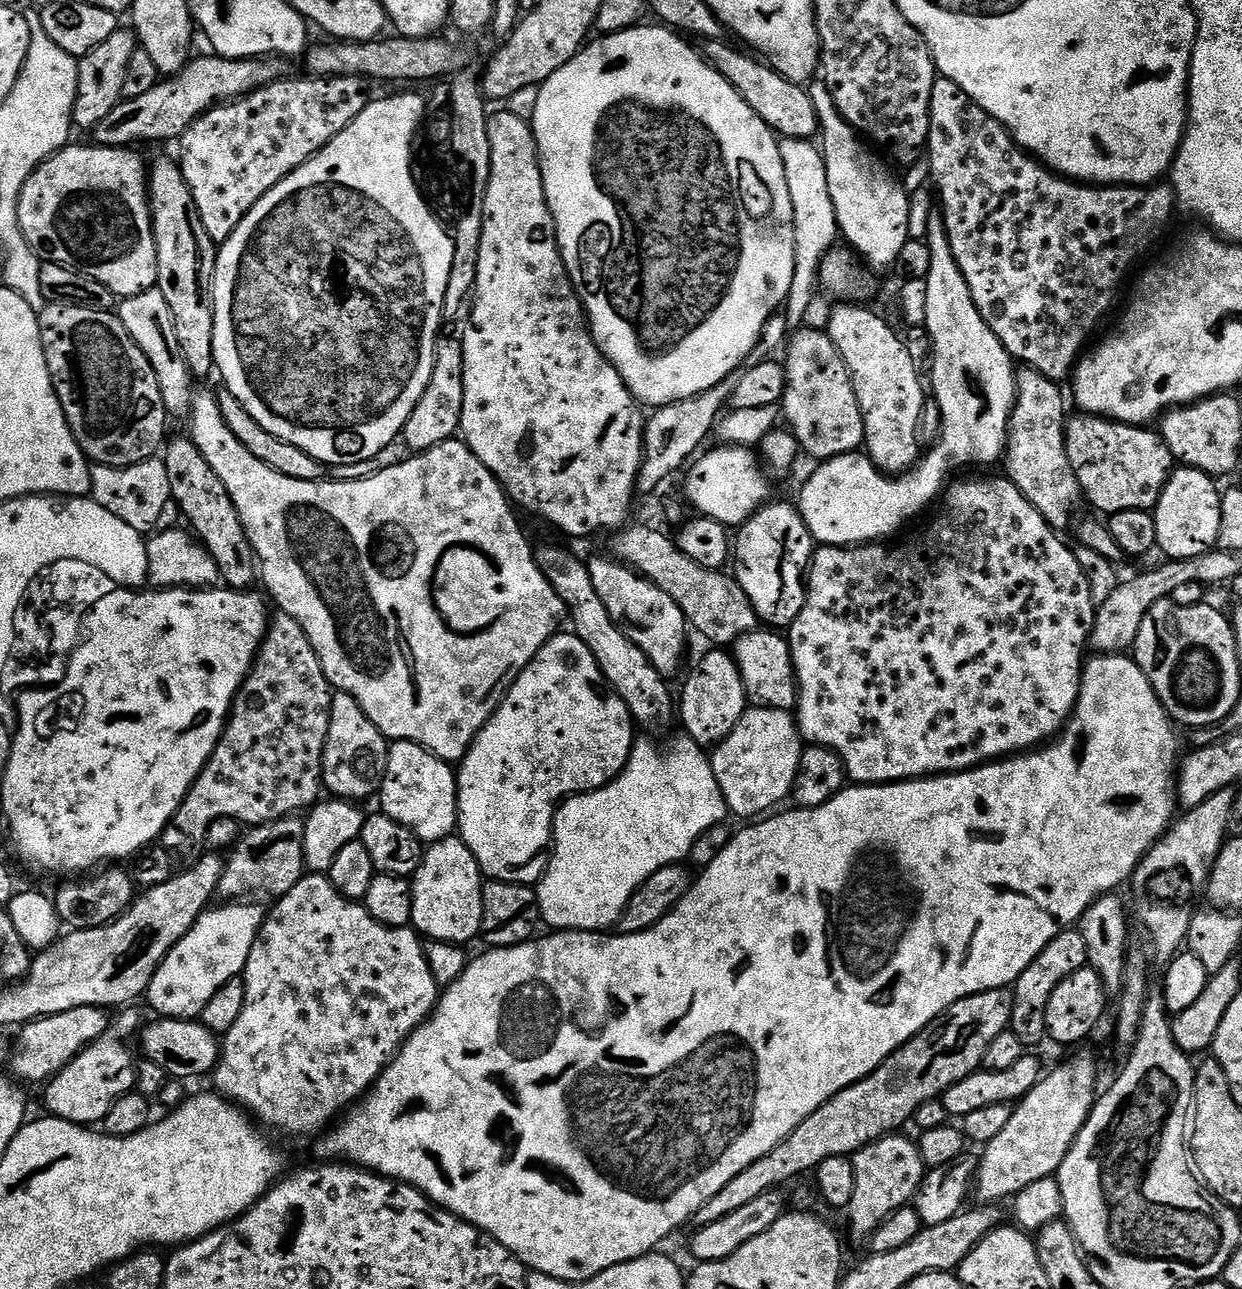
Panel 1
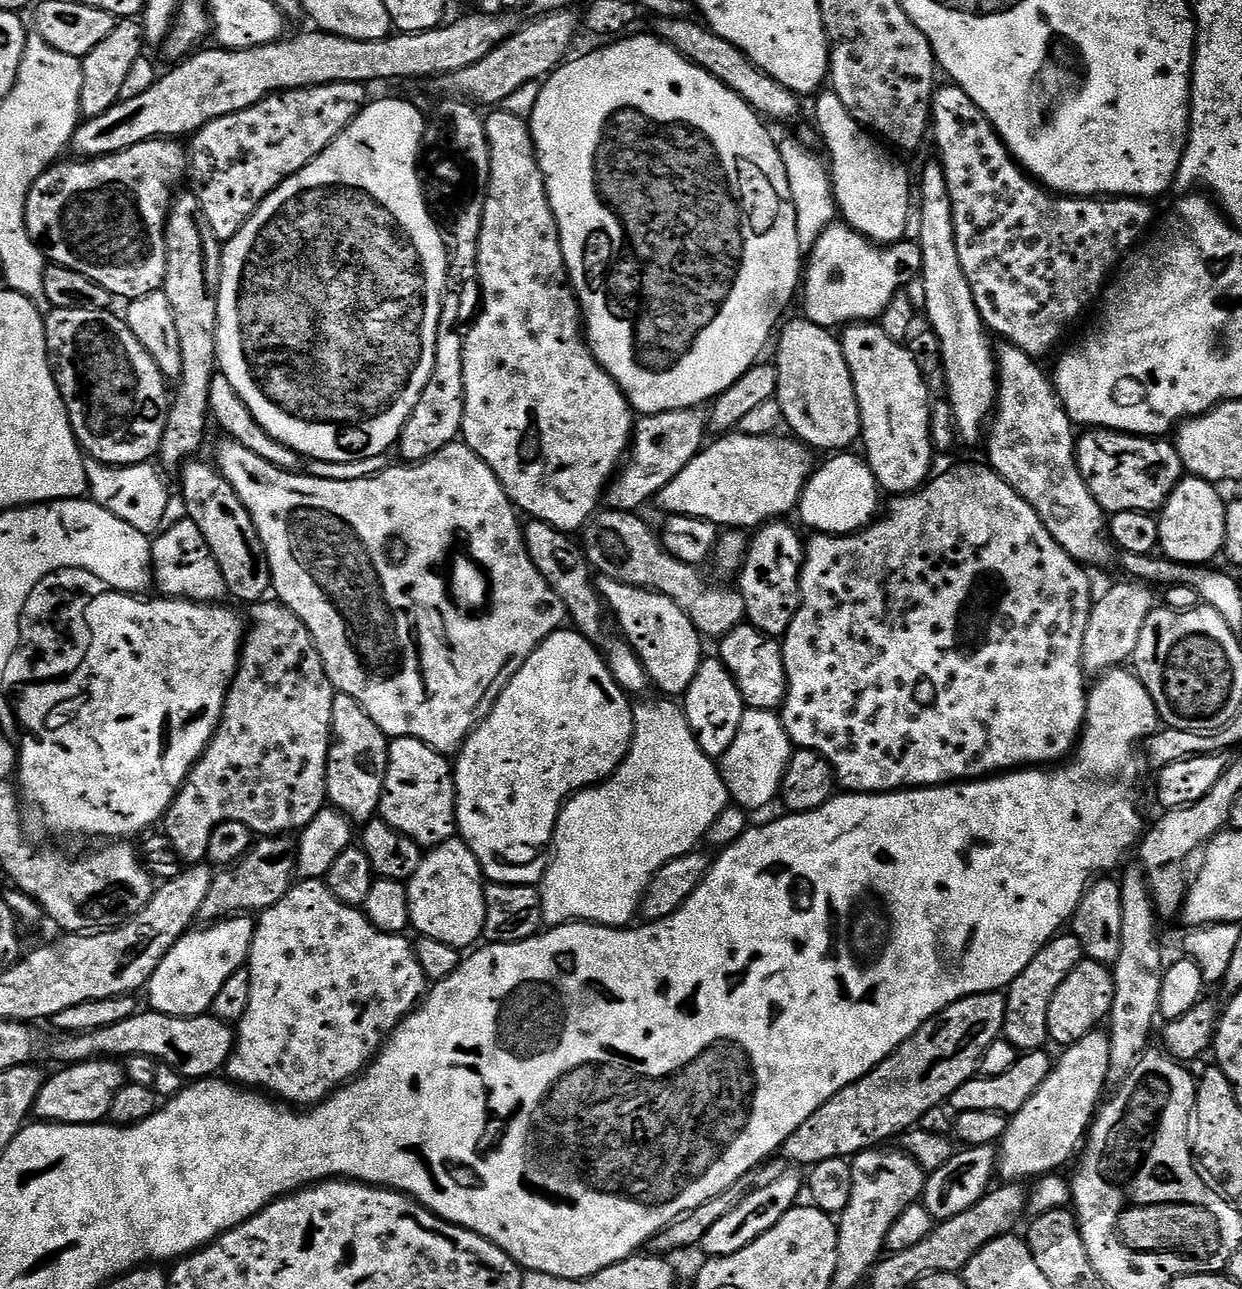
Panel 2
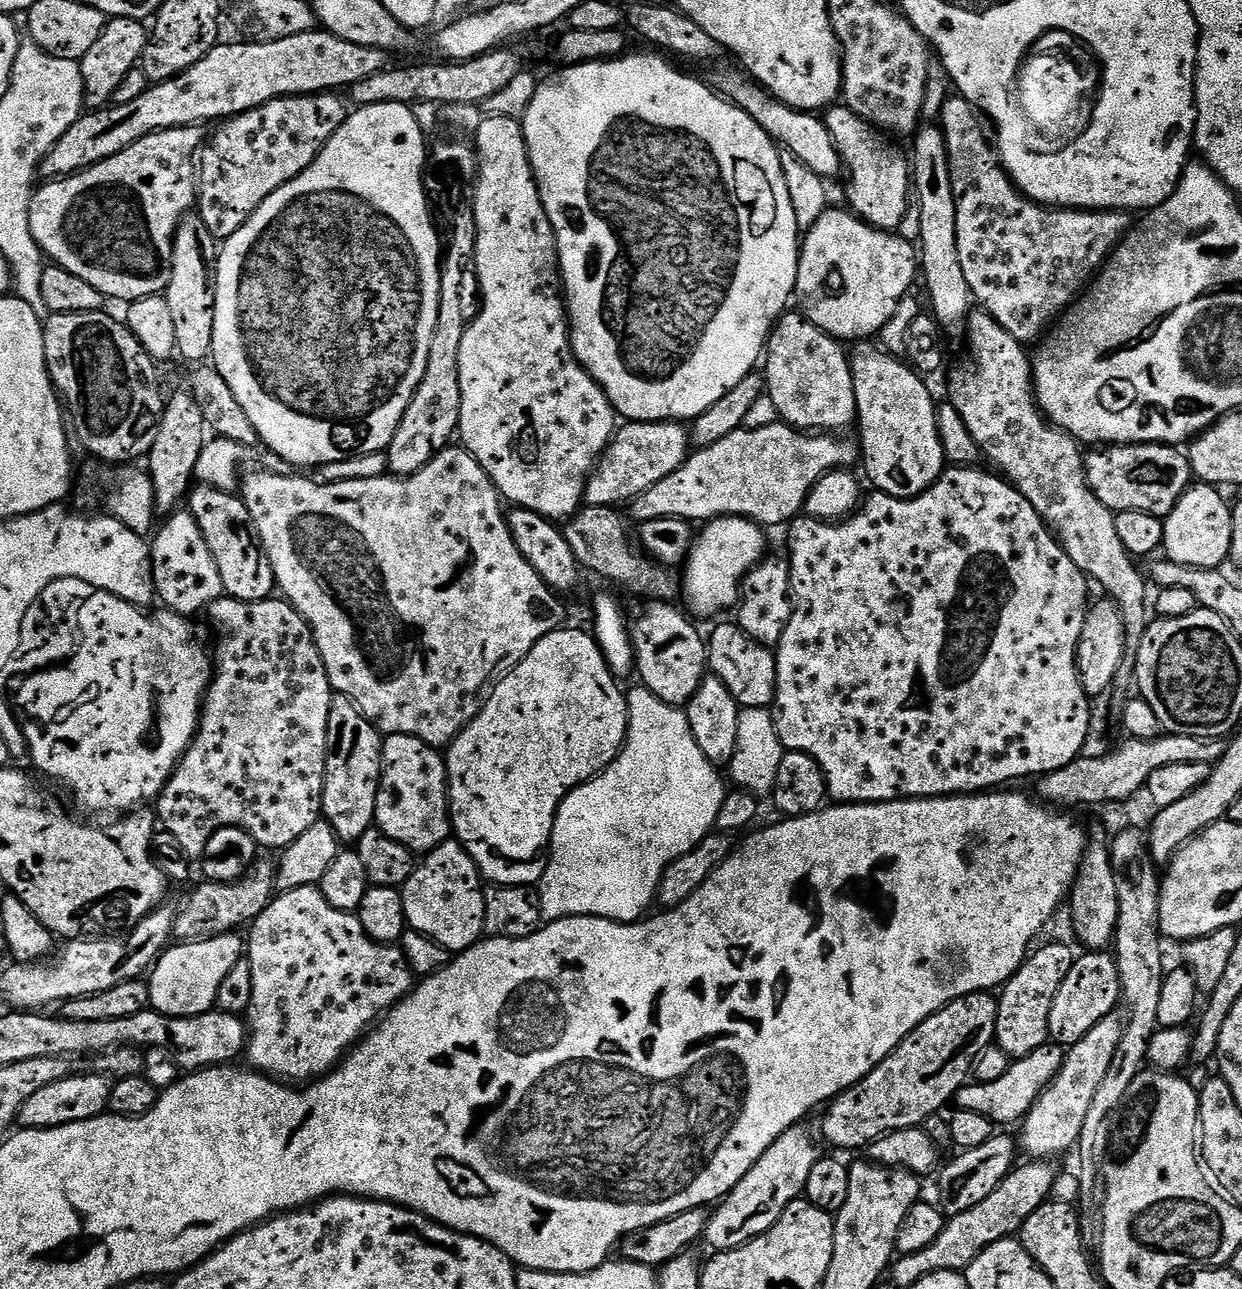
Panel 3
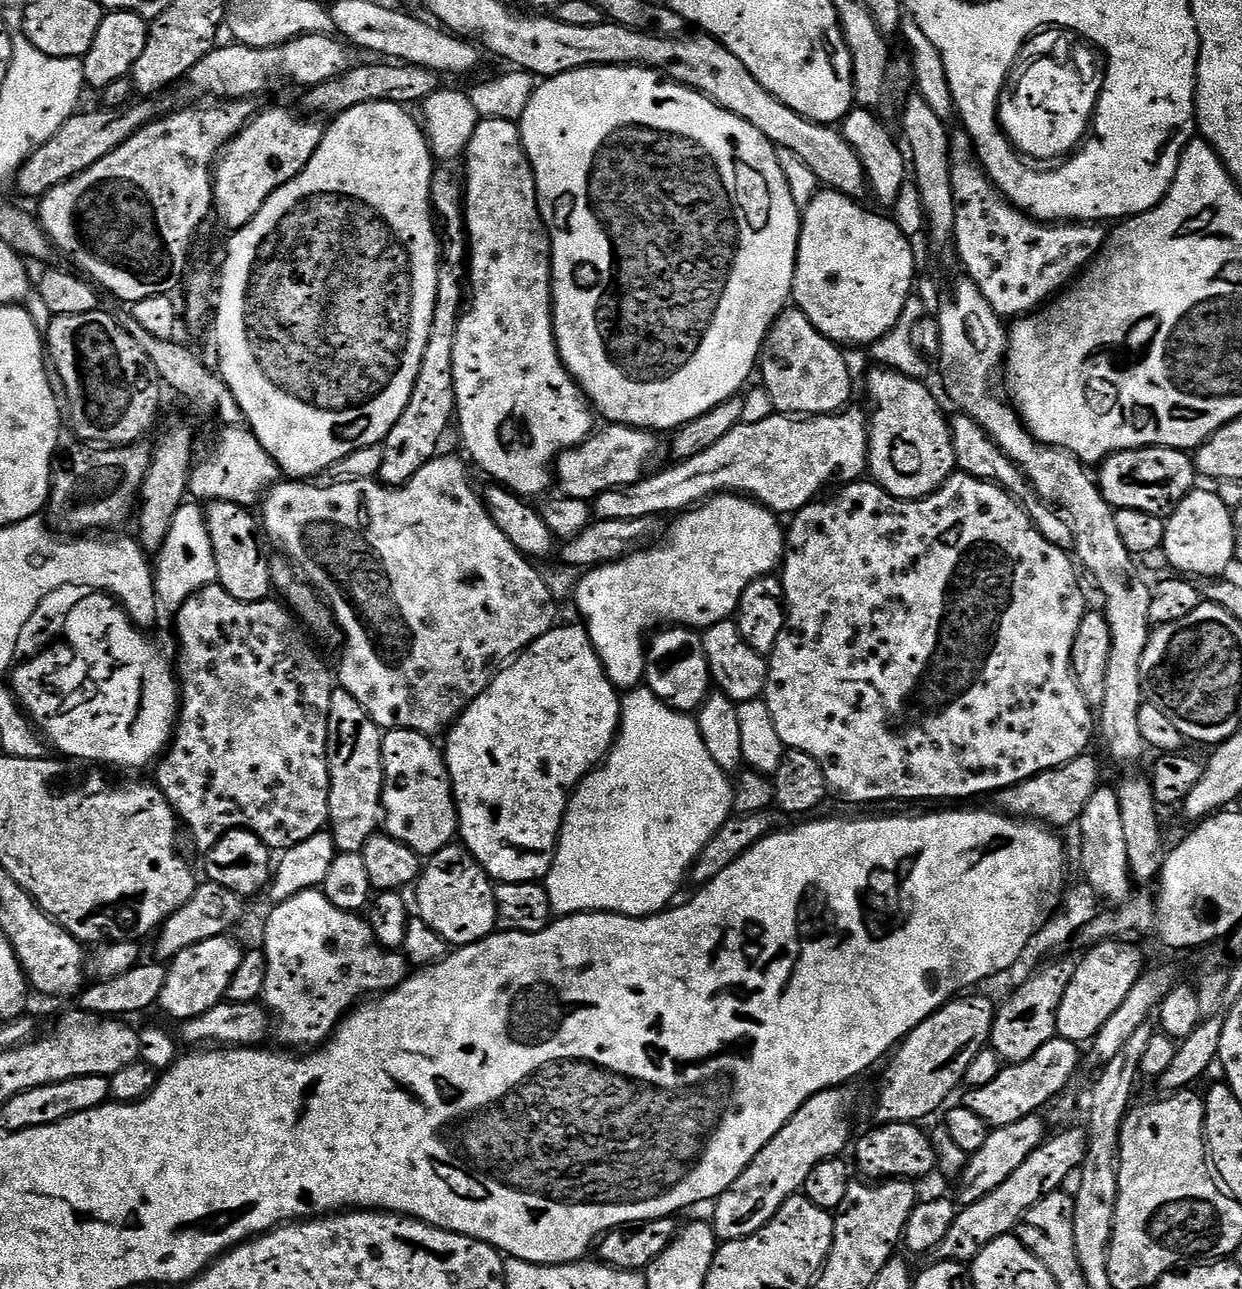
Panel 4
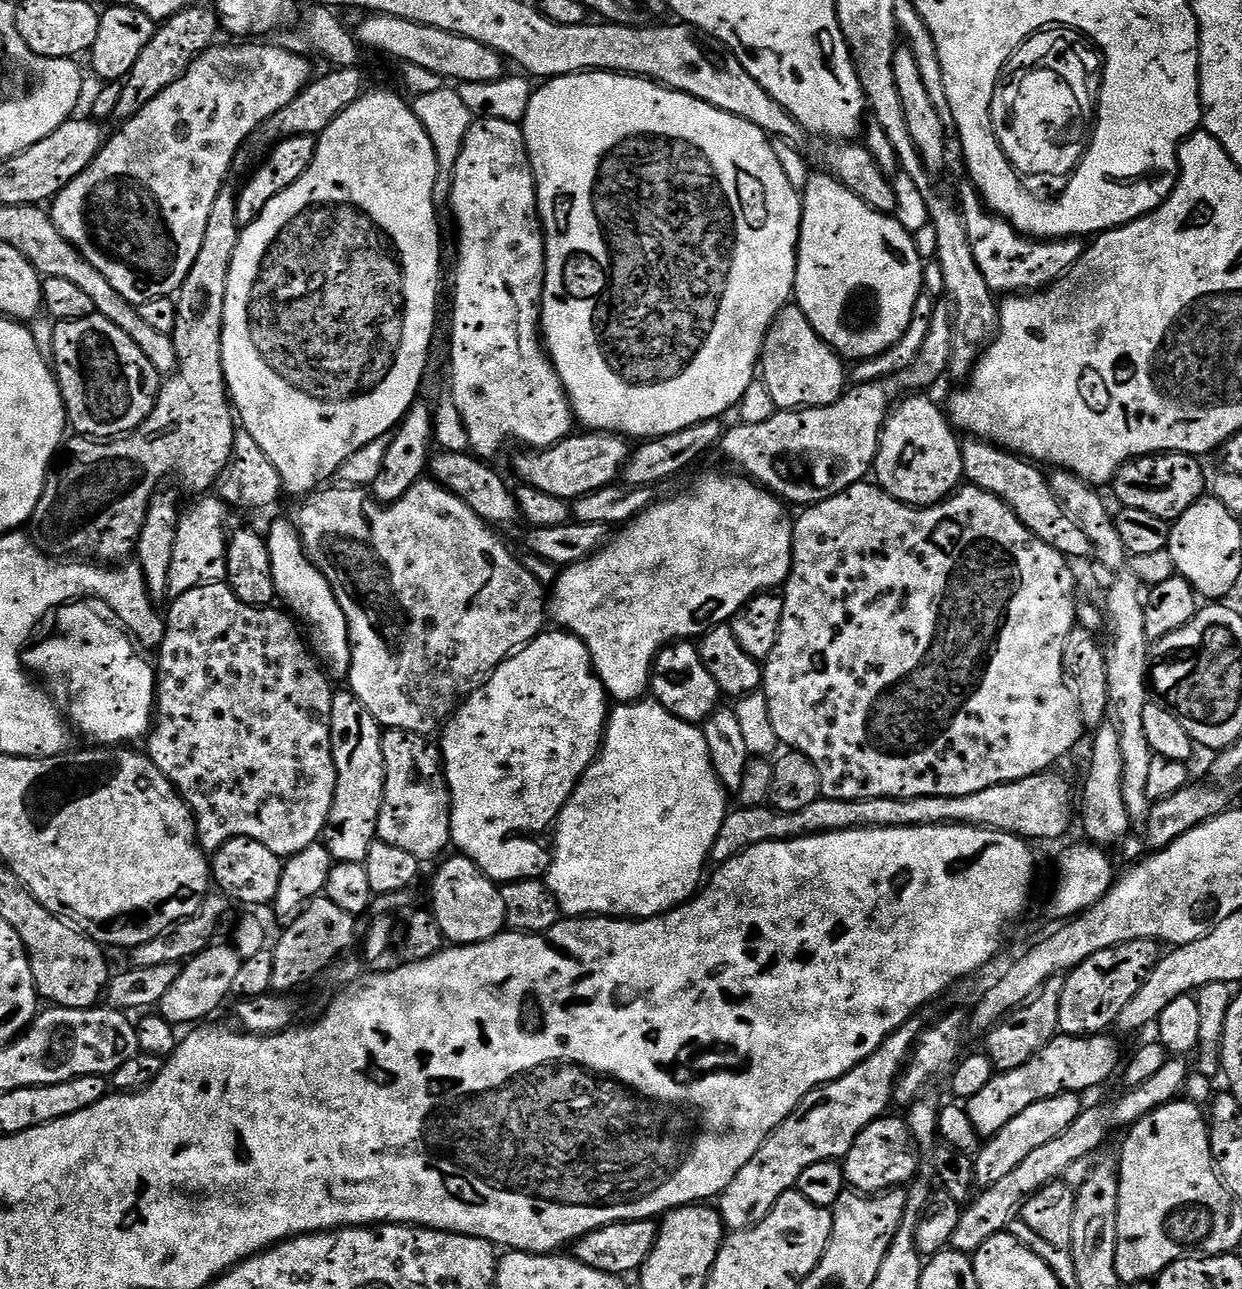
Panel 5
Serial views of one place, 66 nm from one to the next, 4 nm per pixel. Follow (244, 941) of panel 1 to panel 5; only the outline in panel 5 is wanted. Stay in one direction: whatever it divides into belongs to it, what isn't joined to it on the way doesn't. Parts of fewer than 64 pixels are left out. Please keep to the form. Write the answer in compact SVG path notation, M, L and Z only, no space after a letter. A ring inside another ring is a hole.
M210 946L204 952L199 952L192 960L187 961L177 971L174 986L170 986L170 990L166 990L166 994L160 1000L159 1015L165 1016L173 1026L181 1026L180 1024L192 1026L197 1022L207 1021L211 1017L208 1015L218 1011L220 1003L232 996L234 977L238 974L242 957L235 947L216 947Z

